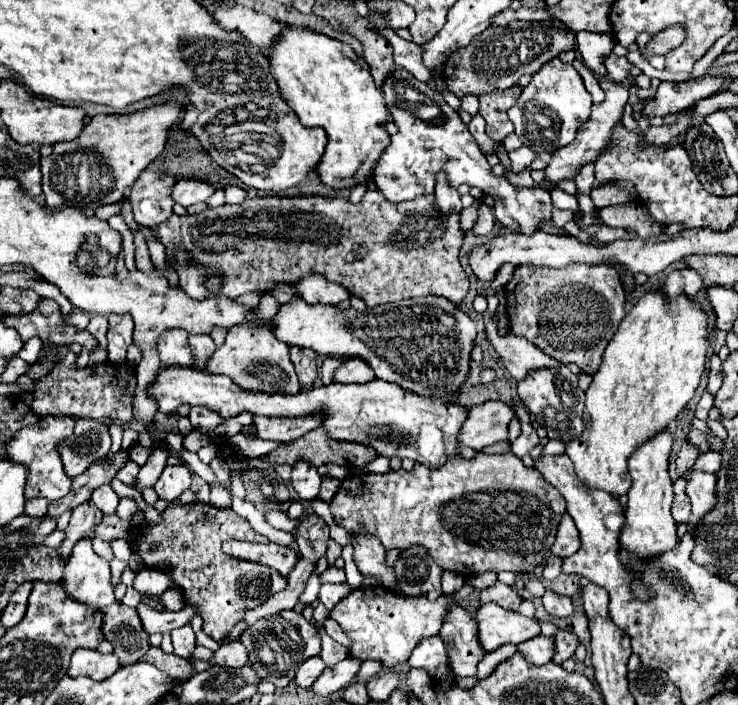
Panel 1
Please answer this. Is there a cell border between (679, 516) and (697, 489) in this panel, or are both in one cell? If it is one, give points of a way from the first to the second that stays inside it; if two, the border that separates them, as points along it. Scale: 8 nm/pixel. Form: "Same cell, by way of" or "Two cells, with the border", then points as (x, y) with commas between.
Two cells, with the border (684, 476), (686, 476), (688, 480), (688, 484), (686, 484), (686, 492), (690, 499), (693, 519)

